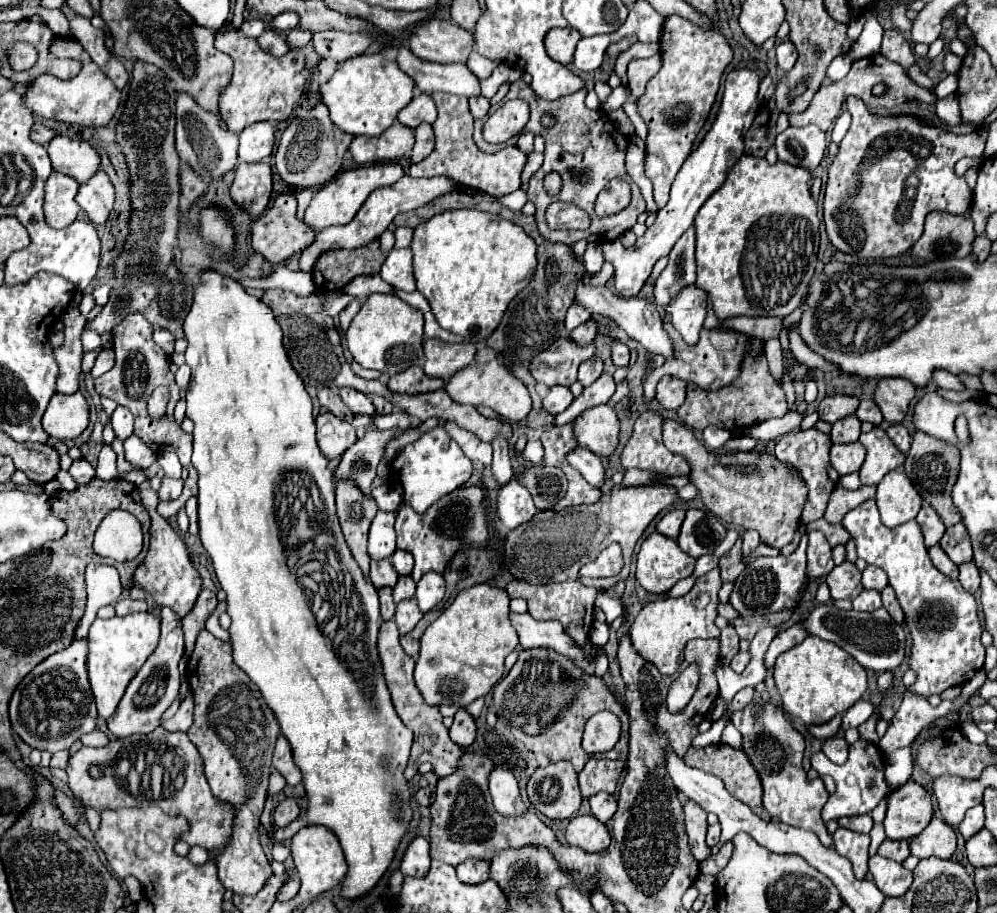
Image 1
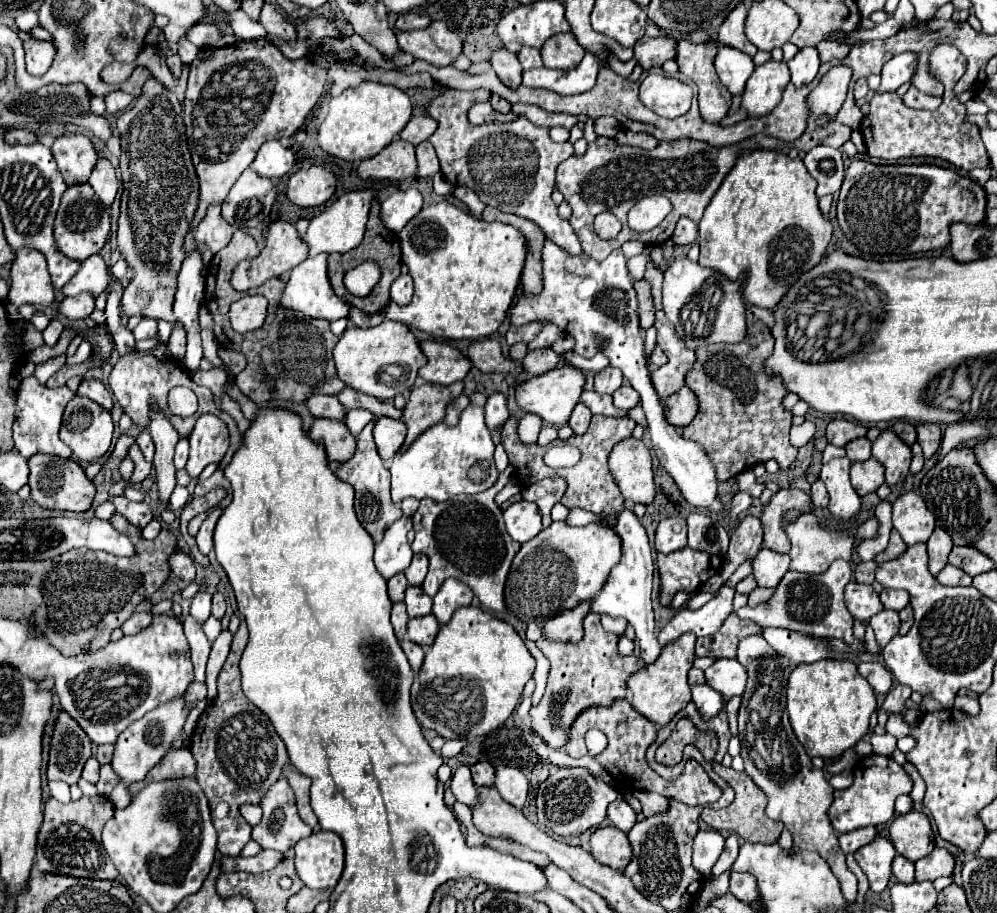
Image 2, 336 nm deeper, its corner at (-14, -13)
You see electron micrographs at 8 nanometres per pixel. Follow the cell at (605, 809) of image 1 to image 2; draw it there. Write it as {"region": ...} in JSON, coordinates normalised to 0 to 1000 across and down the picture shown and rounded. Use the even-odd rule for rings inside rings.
{"region":[[[621,872],[613,883],[611,883],[611,889],[609,889],[609,894],[613,896],[613,900],[621,907],[621,909],[625,909],[625,911],[631,911],[633,909],[633,905],[637,903],[637,887]]]}

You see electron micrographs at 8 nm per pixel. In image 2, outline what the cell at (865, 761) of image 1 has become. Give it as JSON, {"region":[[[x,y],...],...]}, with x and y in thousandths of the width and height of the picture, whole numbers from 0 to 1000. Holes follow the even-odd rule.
{"region":[[[876,826],[872,830],[866,830],[862,835],[862,839],[856,843],[856,850],[858,850],[856,859],[848,865],[840,865],[838,876],[831,885],[831,896],[834,896],[834,903],[840,913],[892,900],[898,892],[898,887],[896,887],[898,874],[902,870],[912,870],[914,861],[916,861],[914,852],[894,828]]]}

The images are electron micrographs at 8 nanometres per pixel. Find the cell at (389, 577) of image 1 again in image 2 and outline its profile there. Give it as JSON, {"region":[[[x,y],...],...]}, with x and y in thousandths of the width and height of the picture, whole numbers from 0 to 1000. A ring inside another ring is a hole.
{"region":[[[396,629],[394,633],[388,635],[390,637],[390,655],[394,659],[404,659],[406,655],[406,644],[408,644],[408,635],[404,629]]]}

